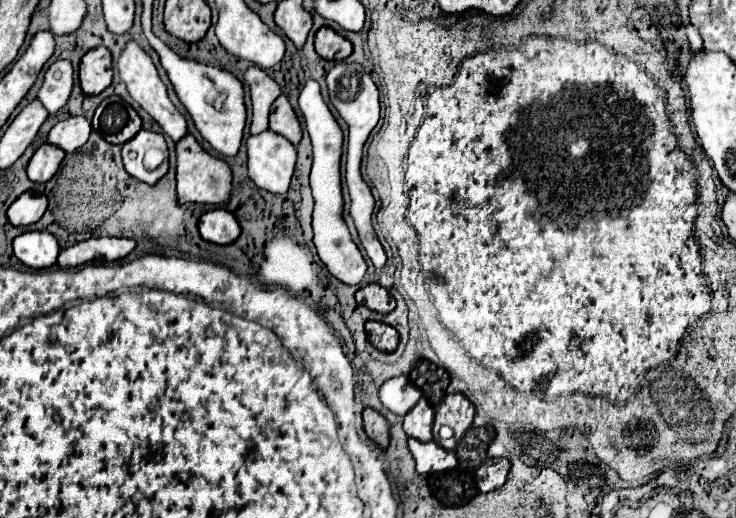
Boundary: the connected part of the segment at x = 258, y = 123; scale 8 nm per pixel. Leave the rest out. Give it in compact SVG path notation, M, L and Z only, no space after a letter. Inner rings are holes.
M251 66L245 72L245 82L249 84L251 90L251 102L253 102L253 120L251 120L251 134L259 134L267 130L267 118L269 118L269 108L273 100L281 94L279 84L269 78L259 66Z

